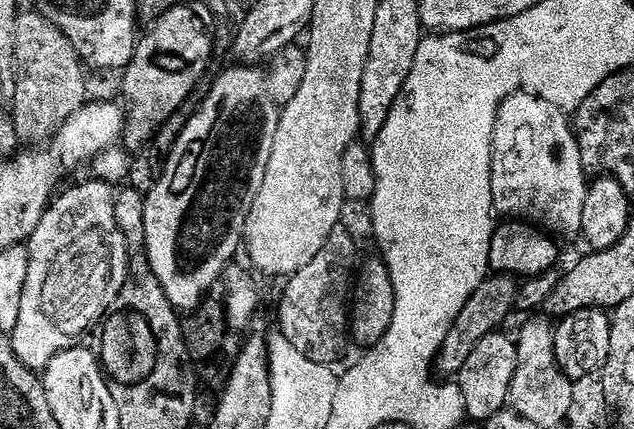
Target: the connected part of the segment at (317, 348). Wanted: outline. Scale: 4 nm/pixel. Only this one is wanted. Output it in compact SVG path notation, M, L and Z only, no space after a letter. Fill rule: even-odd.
M340 225L329 233L329 241L296 275L286 280L287 288L279 299L278 334L285 337L309 361L328 365L349 343L349 296L353 291L353 272L355 263L355 239ZM352 270L352 271L351 271Z

